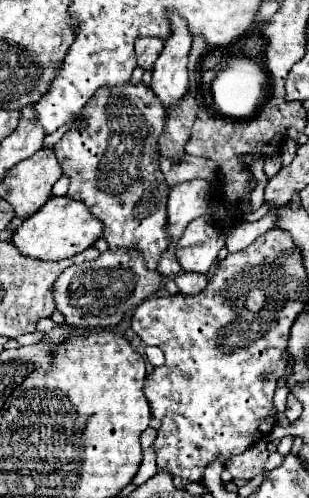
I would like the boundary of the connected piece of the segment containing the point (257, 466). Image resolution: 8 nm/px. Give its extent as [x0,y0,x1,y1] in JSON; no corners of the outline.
[226,439,284,481]

